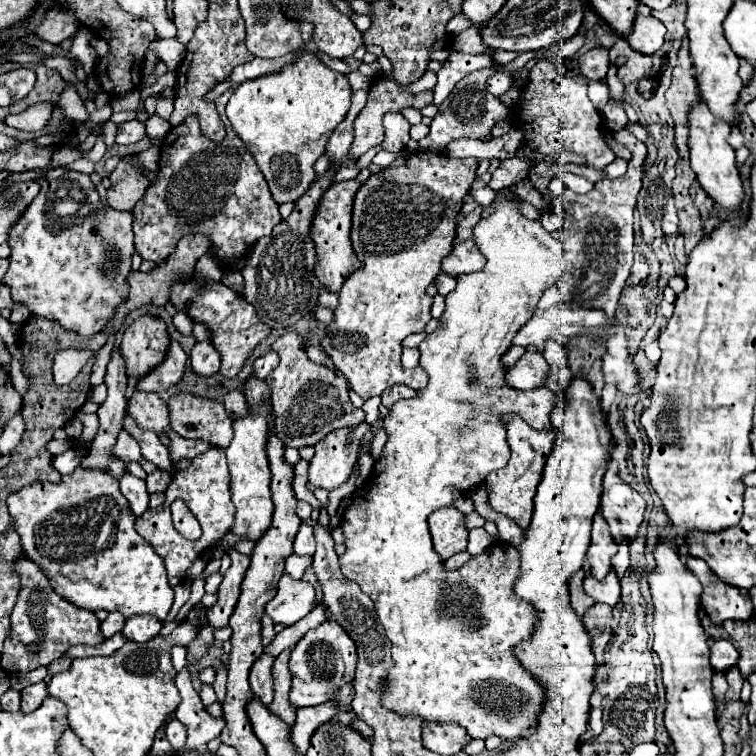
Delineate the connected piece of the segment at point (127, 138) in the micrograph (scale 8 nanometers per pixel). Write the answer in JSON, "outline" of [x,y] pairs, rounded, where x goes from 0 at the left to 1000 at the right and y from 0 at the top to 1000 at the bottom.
{"outline":[[[168,160],[155,165],[155,181],[152,181],[155,192],[173,192],[187,187],[189,181],[192,181],[192,165],[184,160]]]}

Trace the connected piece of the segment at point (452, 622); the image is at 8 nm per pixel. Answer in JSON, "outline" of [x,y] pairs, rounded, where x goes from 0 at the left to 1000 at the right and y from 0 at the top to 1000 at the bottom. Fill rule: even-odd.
{"outline":[[[671,255],[668,258],[668,269],[663,269],[655,276],[655,282],[649,282],[644,290],[636,290],[628,298],[628,303],[626,303],[628,321],[634,324],[636,335],[644,340],[644,348],[631,361],[607,364],[604,366],[604,382],[594,393],[589,393],[591,406],[589,406],[586,419],[581,422],[583,430],[578,433],[578,438],[565,443],[554,454],[554,459],[552,459],[557,464],[554,480],[565,491],[567,507],[565,507],[562,515],[557,515],[552,520],[552,525],[546,525],[546,528],[530,528],[520,538],[515,538],[515,549],[509,552],[512,589],[507,594],[507,602],[496,612],[493,626],[485,634],[485,639],[480,644],[475,644],[472,652],[467,652],[464,668],[459,671],[459,676],[451,684],[451,700],[454,700],[454,708],[456,708],[456,731],[448,737],[451,755],[454,755],[454,761],[459,766],[470,769],[478,776],[478,782],[485,784],[496,795],[499,816],[507,824],[507,832],[509,832],[509,837],[512,837],[512,843],[517,848],[520,882],[515,885],[515,893],[501,906],[504,909],[504,919],[507,919],[504,933],[509,938],[522,940],[522,943],[536,946],[536,948],[554,948],[557,954],[604,956],[626,978],[644,978],[649,972],[657,972],[657,975],[665,975],[665,978],[684,978],[694,967],[700,967],[705,959],[710,959],[710,951],[713,951],[713,943],[716,943],[716,933],[721,933],[721,909],[716,909],[716,903],[710,903],[710,896],[705,890],[700,890],[700,888],[694,888],[694,882],[689,882],[689,877],[687,877],[687,872],[681,866],[684,851],[692,851],[694,845],[700,845],[700,840],[705,840],[705,835],[710,829],[710,808],[705,808],[705,803],[700,803],[694,798],[694,792],[684,792],[684,787],[679,787],[679,771],[687,766],[687,758],[689,758],[689,734],[687,734],[687,726],[679,724],[676,718],[660,716],[660,718],[649,721],[644,729],[639,729],[636,734],[623,737],[612,750],[591,758],[589,745],[583,745],[583,737],[578,734],[578,729],[573,729],[573,716],[567,700],[565,700],[565,684],[567,684],[570,676],[583,673],[583,671],[597,671],[604,660],[615,657],[623,649],[623,644],[636,642],[649,623],[660,623],[673,610],[673,589],[671,589],[671,581],[668,581],[668,560],[663,560],[663,549],[668,549],[668,546],[687,549],[705,567],[721,567],[721,570],[731,567],[731,554],[729,554],[729,544],[734,538],[734,522],[731,522],[731,517],[726,512],[721,512],[721,509],[710,512],[710,515],[702,515],[702,517],[684,517],[684,515],[673,512],[668,507],[668,491],[671,491],[671,485],[665,480],[665,470],[673,464],[676,448],[681,446],[684,435],[702,422],[702,417],[705,417],[705,411],[710,406],[710,398],[718,390],[721,380],[726,374],[731,374],[737,366],[745,364],[745,351],[747,351],[745,327],[742,327],[739,319],[731,316],[731,311],[724,303],[718,303],[718,298],[713,292],[702,292],[702,290],[692,287],[684,279],[684,271],[679,266],[681,266],[681,261],[676,255]],[[631,816],[636,819],[636,827],[623,827]]]}

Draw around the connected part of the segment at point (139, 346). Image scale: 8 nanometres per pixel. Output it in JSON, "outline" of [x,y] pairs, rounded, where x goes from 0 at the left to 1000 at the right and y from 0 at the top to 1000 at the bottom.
{"outline":[[[187,417],[163,440],[160,470],[165,472],[168,496],[189,499],[208,485],[224,459],[224,440],[216,422],[205,417]]]}

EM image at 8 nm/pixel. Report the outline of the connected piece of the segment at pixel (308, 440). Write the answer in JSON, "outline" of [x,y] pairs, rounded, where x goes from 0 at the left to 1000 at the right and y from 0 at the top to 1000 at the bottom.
{"outline":[[[388,438],[372,443],[358,462],[372,472],[364,491],[351,501],[358,512],[358,536],[364,544],[364,575],[374,583],[377,591],[406,591],[417,589],[433,573],[448,565],[470,565],[483,554],[483,546],[462,530],[459,501],[422,480],[414,480],[406,472],[401,459],[401,443]]]}

